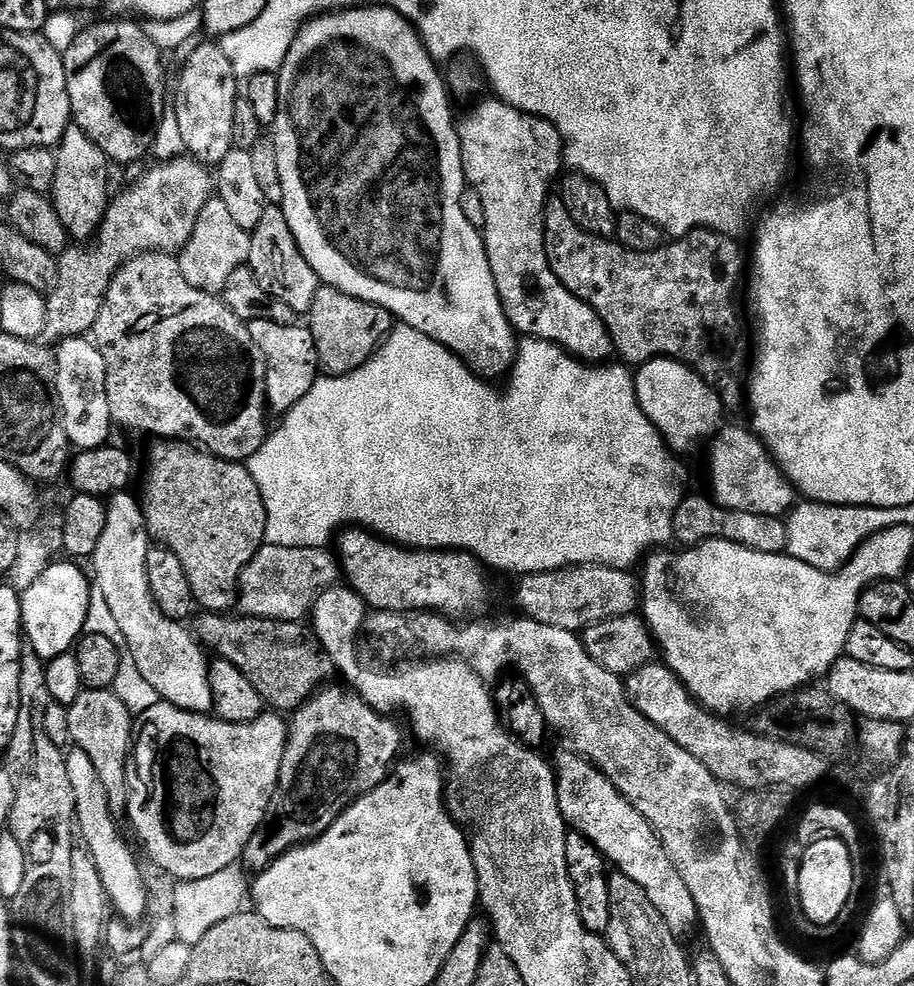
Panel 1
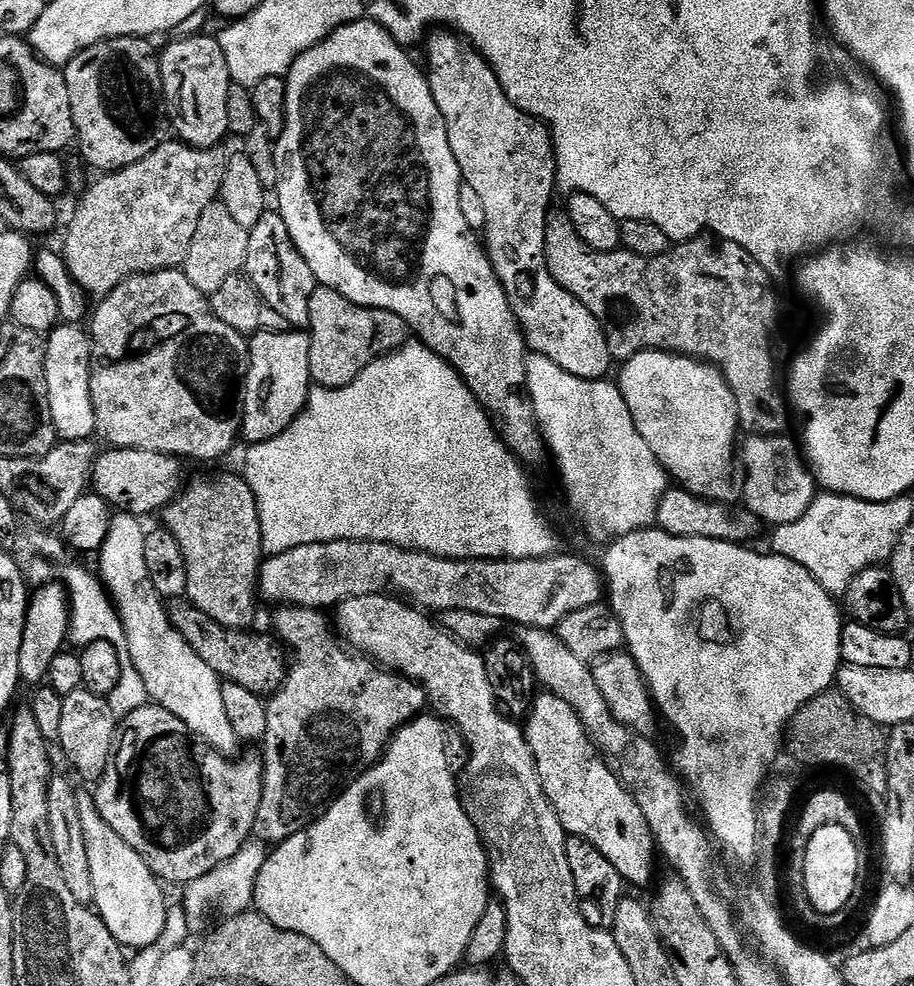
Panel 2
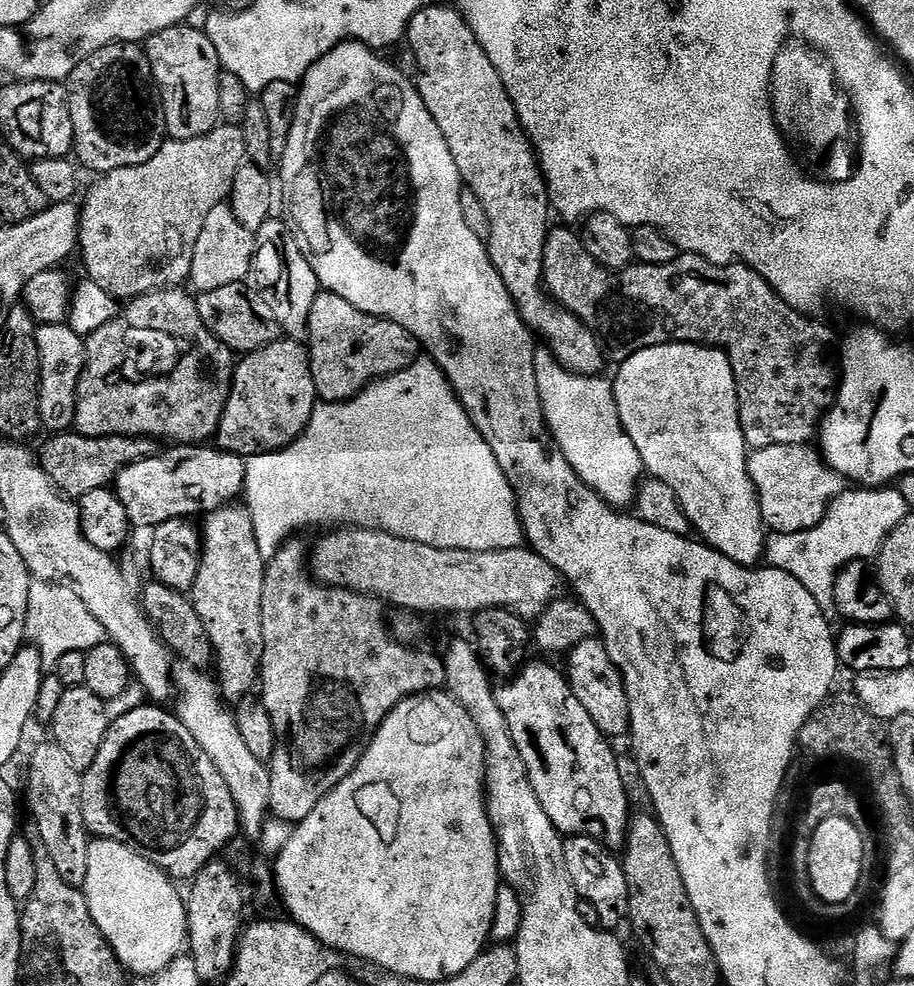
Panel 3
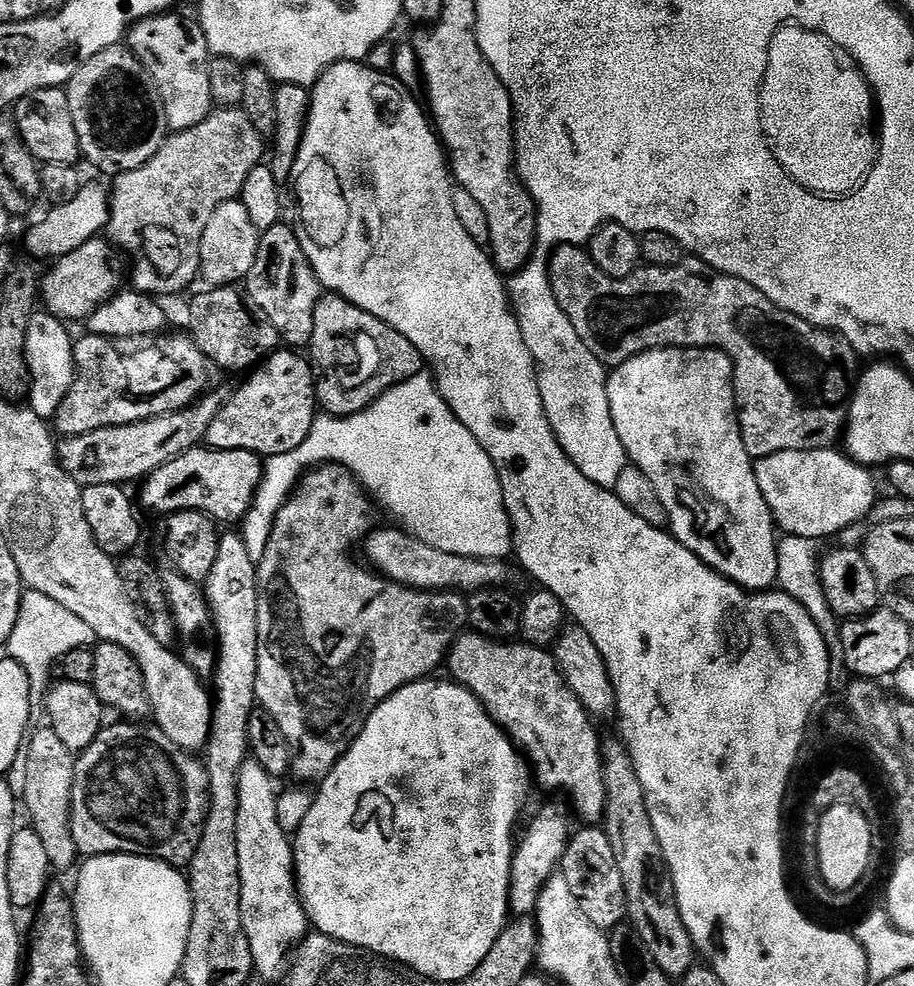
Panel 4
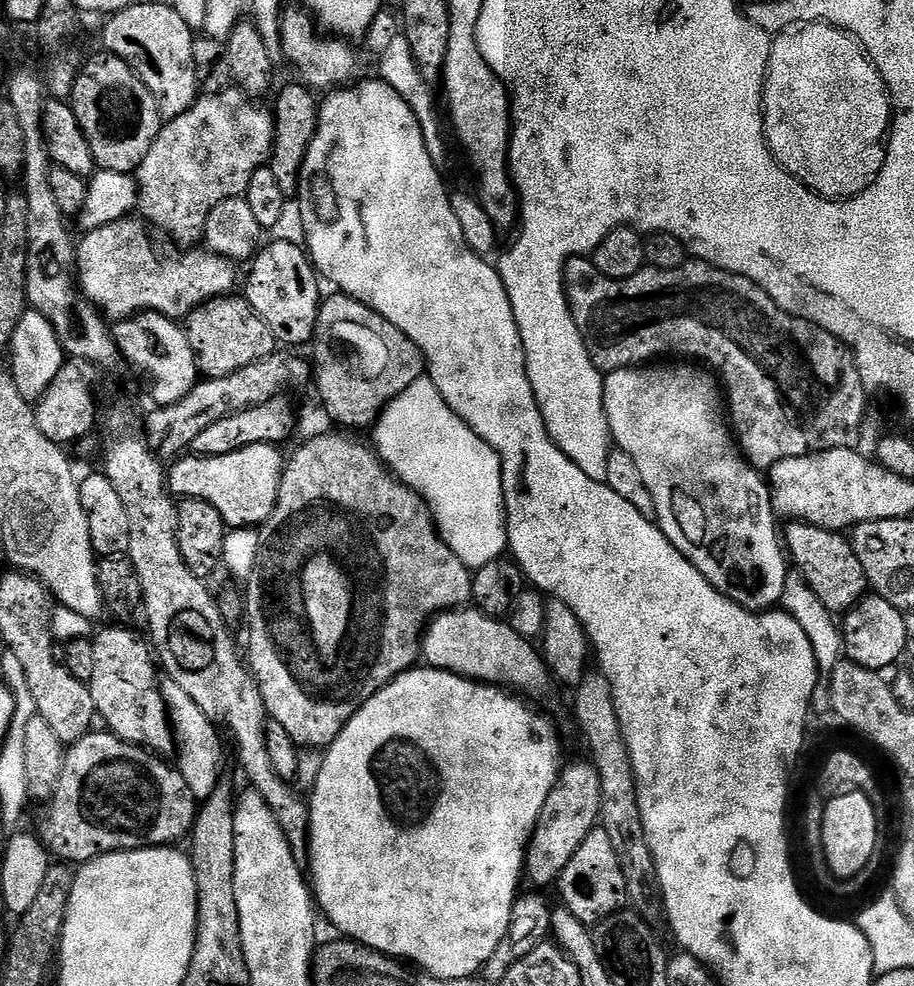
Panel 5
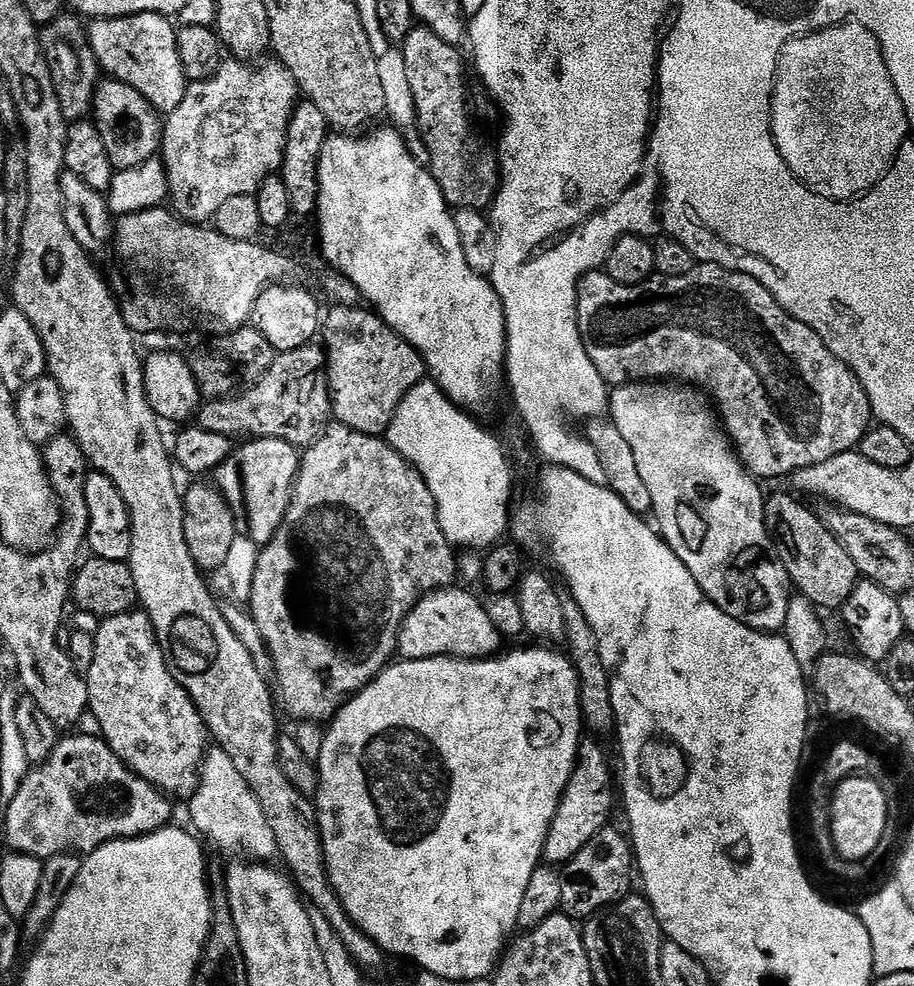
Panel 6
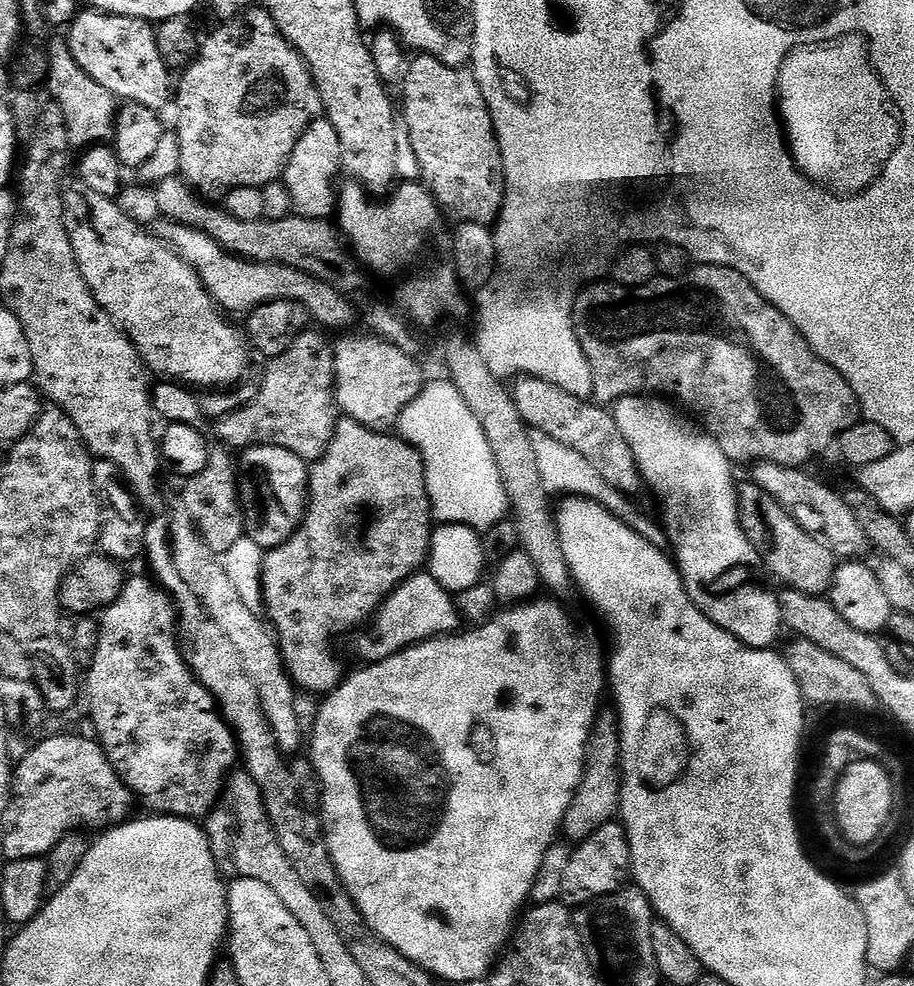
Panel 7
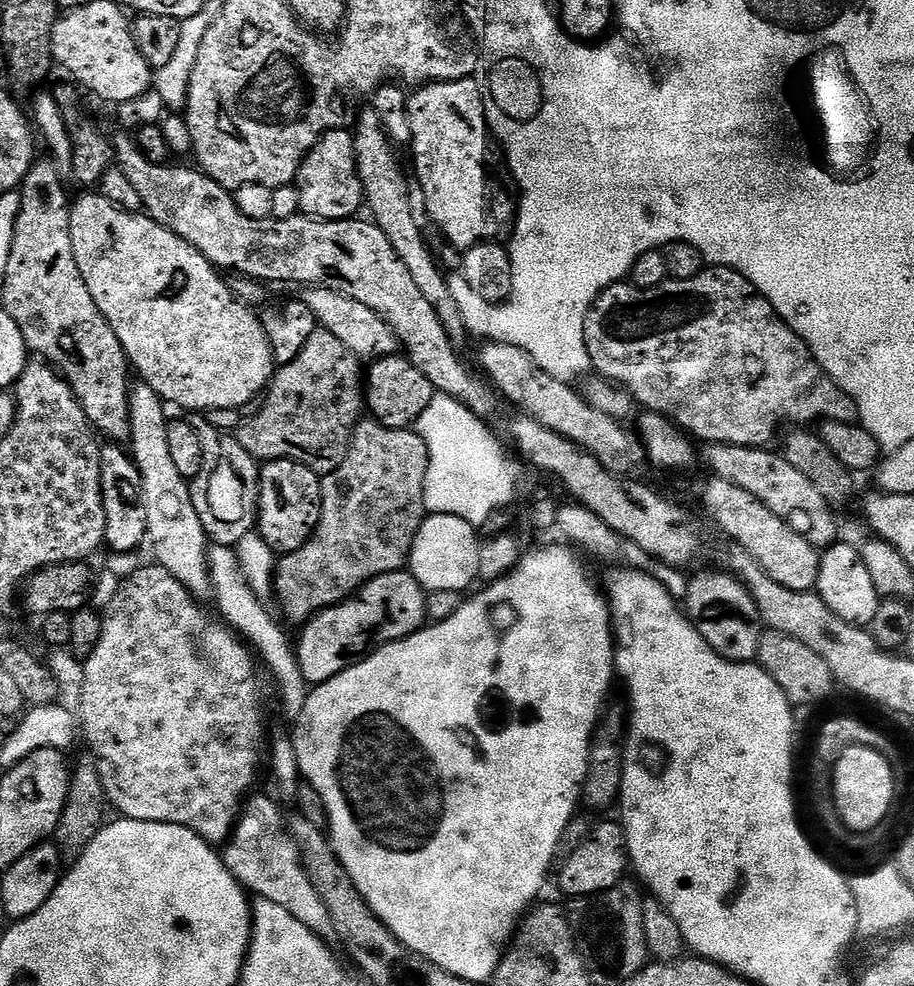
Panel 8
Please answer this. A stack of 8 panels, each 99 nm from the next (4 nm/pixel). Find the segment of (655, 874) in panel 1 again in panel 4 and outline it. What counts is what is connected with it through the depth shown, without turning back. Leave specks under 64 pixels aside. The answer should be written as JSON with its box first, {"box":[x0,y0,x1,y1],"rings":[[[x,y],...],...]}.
{"box":[446,630,606,825],"rings":[[[468,630],[457,635],[452,651],[446,657],[447,668],[452,675],[449,677],[455,683],[470,689],[481,705],[487,708],[489,716],[512,737],[513,744],[517,745],[526,757],[535,783],[549,788],[552,792],[565,792],[571,811],[575,815],[577,812],[584,819],[585,825],[599,825],[606,810],[602,736],[596,733],[593,717],[583,708],[574,690],[564,681],[563,674],[556,665],[555,655],[532,644],[490,640],[478,632]]]}

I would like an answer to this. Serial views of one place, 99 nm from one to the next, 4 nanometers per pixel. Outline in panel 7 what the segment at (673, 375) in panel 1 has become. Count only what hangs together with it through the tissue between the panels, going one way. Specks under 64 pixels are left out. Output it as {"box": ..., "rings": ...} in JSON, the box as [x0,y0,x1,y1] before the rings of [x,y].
{"box":[611,396,785,648],"rings":[[[627,396],[626,398],[622,398],[621,400],[616,401],[614,407],[611,409],[611,414],[613,418],[615,418],[616,421],[618,422],[618,430],[622,430],[622,438],[626,438],[626,442],[630,442],[630,450],[634,450],[634,458],[636,459],[636,461],[638,462],[638,466],[640,467],[640,475],[642,477],[643,483],[647,485],[647,487],[648,484],[650,487],[652,487],[653,494],[656,495],[658,499],[660,499],[660,504],[662,507],[664,507],[664,520],[662,516],[662,528],[663,531],[666,533],[666,540],[668,536],[669,542],[672,543],[673,549],[671,548],[671,551],[674,553],[674,560],[679,567],[680,576],[681,578],[684,579],[684,585],[686,586],[686,590],[690,594],[690,598],[698,606],[698,610],[702,610],[702,614],[706,614],[706,616],[710,618],[712,621],[714,621],[715,624],[717,624],[718,626],[722,626],[722,630],[726,630],[730,634],[734,634],[734,638],[738,638],[746,646],[750,646],[751,648],[772,648],[773,645],[775,645],[774,643],[775,640],[778,639],[780,636],[780,628],[782,632],[782,629],[785,627],[784,615],[782,614],[782,610],[780,609],[779,595],[777,595],[775,591],[772,593],[771,590],[768,589],[766,585],[764,585],[763,578],[760,577],[760,575],[762,574],[765,575],[766,572],[764,557],[760,555],[759,547],[757,547],[757,545],[752,543],[751,535],[748,533],[748,531],[746,531],[746,529],[744,529],[744,521],[742,519],[742,496],[741,493],[738,491],[738,484],[736,488],[735,478],[732,477],[732,468],[734,469],[733,461],[729,460],[728,455],[724,453],[724,451],[722,450],[722,446],[718,446],[718,442],[712,437],[711,434],[709,434],[703,427],[701,427],[701,425],[697,423],[695,419],[692,419],[693,421],[687,420],[687,418],[683,416],[683,414],[685,415],[685,413],[681,411],[679,407],[676,407],[677,408],[676,409],[676,408],[671,408],[671,406],[676,407],[673,406],[671,403],[669,403],[669,401],[664,398],[657,398],[655,396]]]}

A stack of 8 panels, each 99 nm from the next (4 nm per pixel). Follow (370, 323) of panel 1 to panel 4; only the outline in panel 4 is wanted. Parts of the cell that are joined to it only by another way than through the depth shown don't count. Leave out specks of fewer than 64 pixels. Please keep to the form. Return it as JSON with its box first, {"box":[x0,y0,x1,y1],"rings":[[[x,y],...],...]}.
{"box":[311,294,426,416],"rings":[[[335,294],[321,295],[316,304],[311,352],[311,363],[322,381],[318,400],[330,416],[353,416],[363,412],[383,392],[414,378],[426,368],[424,356],[410,338]]]}

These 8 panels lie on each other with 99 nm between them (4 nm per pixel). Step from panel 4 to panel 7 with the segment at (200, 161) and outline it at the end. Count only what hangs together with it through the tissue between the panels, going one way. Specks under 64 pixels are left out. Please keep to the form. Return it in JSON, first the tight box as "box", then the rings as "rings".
{"box":[174,6,324,198],"rings":[[[252,6],[219,26],[203,37],[198,55],[180,72],[174,88],[174,131],[181,151],[179,175],[208,198],[223,197],[235,188],[261,189],[281,179],[294,146],[298,146],[298,138],[302,138],[313,120],[324,116],[324,103],[306,62],[286,42],[266,9]]]}

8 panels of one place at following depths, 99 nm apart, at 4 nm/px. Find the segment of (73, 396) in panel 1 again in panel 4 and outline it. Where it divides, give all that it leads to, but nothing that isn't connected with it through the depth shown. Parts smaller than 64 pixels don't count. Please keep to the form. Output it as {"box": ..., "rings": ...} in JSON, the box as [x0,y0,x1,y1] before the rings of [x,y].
{"box":[24,310,76,421],"rings":[[[38,310],[30,318],[30,326],[26,330],[26,350],[24,357],[28,363],[28,395],[27,407],[38,414],[38,418],[51,421],[58,414],[58,406],[70,392],[70,386],[76,377],[76,359],[72,353],[74,336],[68,333],[69,325],[46,311]]]}

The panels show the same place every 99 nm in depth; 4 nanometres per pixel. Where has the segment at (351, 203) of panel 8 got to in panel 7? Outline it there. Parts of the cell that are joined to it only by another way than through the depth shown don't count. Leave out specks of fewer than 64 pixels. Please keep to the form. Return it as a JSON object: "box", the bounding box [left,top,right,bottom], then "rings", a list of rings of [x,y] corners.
{"box":[282,118,342,220],"rings":[[[326,118],[313,120],[311,126],[298,138],[298,146],[294,146],[294,154],[290,154],[290,162],[282,177],[286,190],[290,190],[292,211],[302,218],[311,220],[328,220],[338,208],[338,183],[336,179],[342,174],[342,138],[338,138],[338,130]]]}

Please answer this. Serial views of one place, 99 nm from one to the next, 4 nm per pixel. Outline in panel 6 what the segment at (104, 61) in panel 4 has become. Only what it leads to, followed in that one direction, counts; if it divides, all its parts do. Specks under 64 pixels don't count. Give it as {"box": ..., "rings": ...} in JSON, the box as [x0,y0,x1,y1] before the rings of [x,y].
{"box":[91,78,162,170],"rings":[[[111,78],[101,79],[96,86],[96,93],[92,99],[91,119],[96,125],[98,134],[102,134],[102,142],[106,146],[106,154],[110,154],[113,169],[119,170],[128,167],[142,166],[148,159],[155,157],[162,148],[162,116],[157,112],[138,90],[126,86],[126,82]]]}

